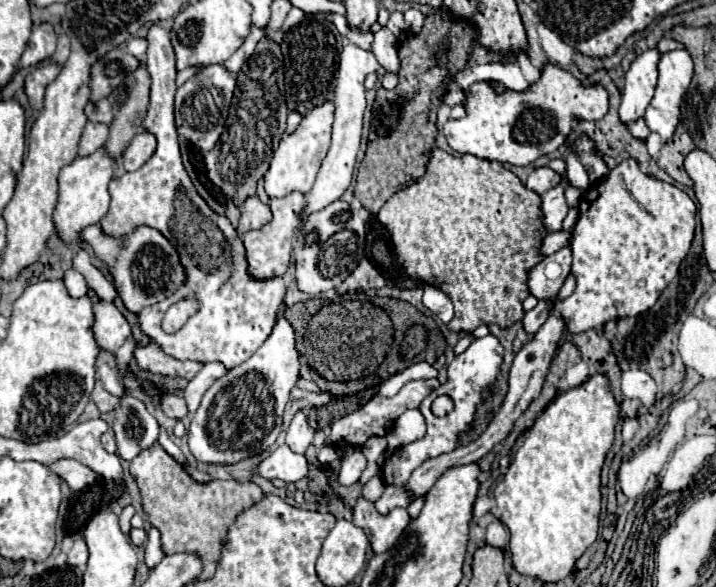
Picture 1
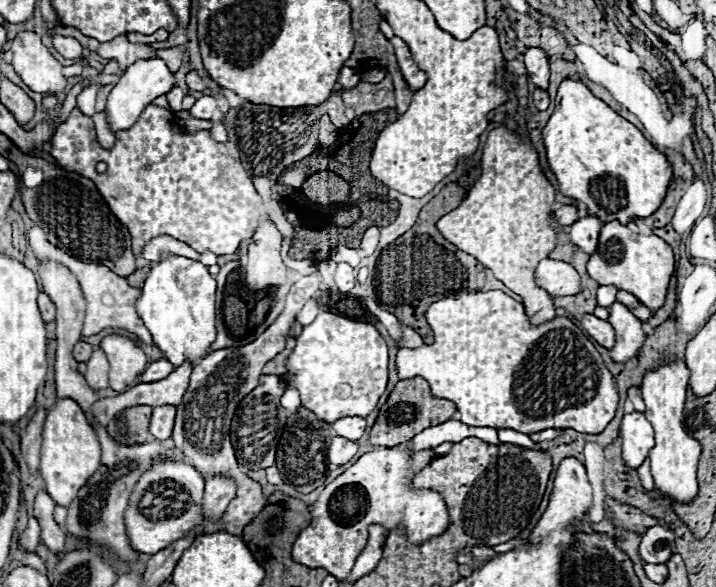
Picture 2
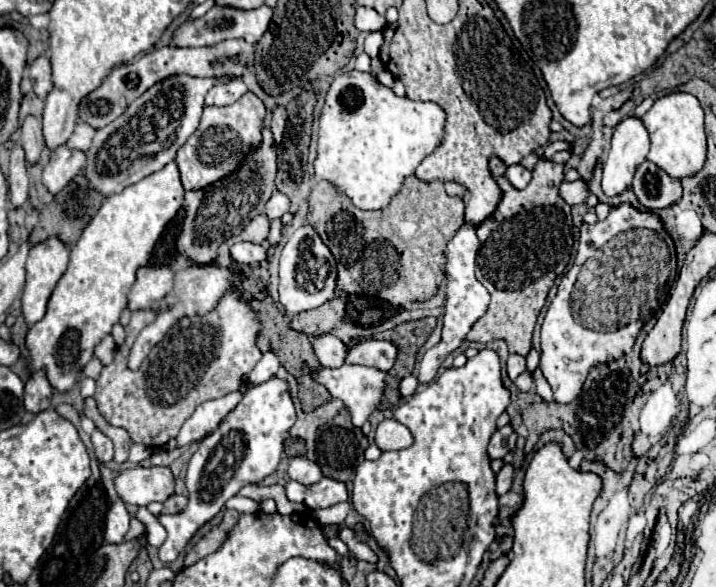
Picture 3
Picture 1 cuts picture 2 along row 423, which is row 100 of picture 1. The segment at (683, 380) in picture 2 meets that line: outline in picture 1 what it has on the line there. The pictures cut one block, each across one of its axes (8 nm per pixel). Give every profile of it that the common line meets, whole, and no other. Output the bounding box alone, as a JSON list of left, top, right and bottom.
[644,50,692,142]

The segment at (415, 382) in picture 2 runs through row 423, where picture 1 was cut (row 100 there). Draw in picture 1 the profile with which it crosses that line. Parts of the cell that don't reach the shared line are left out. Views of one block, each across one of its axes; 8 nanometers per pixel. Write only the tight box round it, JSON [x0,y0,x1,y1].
[354,8,478,214]

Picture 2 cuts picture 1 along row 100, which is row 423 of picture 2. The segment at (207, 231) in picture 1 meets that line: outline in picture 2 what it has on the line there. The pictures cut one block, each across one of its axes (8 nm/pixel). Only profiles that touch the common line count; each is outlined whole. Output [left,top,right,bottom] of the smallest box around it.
[150,404,176,440]

